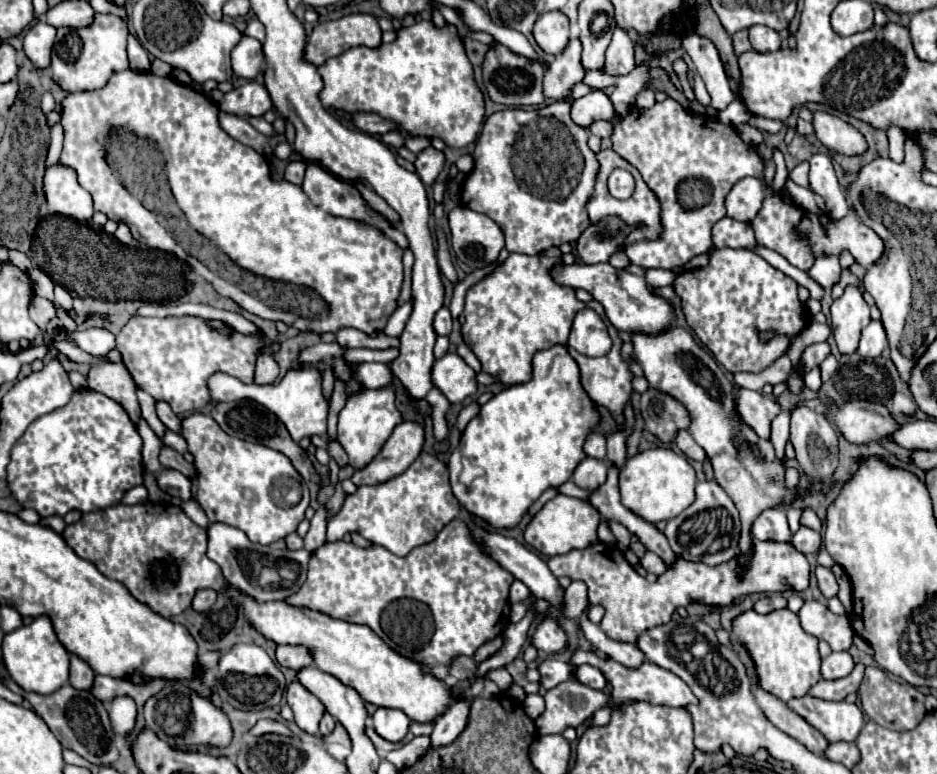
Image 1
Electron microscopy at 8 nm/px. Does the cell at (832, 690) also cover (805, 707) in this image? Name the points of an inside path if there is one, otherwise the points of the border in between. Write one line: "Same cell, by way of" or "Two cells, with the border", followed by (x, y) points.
Two cells, with the border (809, 694), (812, 697), (824, 699), (824, 701), (838, 702), (845, 700)

